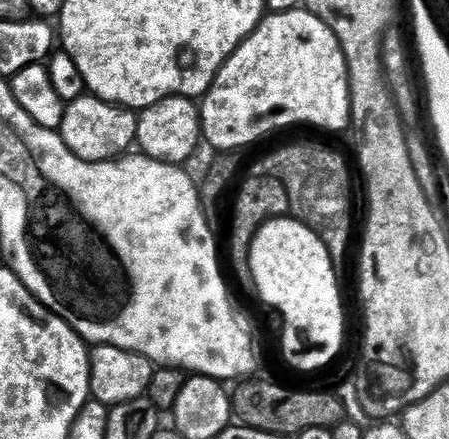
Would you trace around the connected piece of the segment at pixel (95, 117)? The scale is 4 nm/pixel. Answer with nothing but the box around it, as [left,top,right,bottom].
[58,93,139,163]

